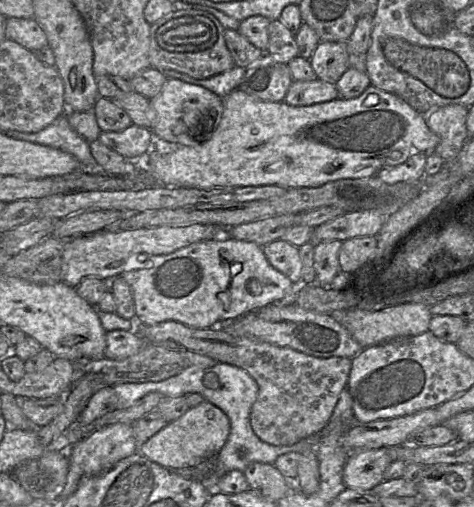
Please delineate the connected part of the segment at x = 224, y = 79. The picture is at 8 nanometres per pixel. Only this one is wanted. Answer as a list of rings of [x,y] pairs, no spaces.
[[[234,65],[231,69],[205,79],[195,79],[187,74],[175,70],[161,70],[167,78],[175,78],[187,83],[200,85],[207,88],[220,97],[224,97],[237,89],[246,72],[246,68]]]

